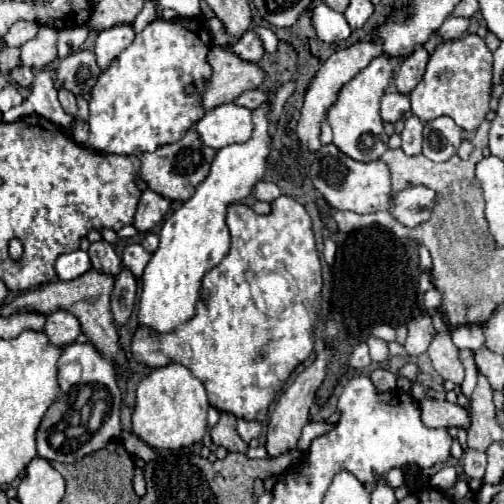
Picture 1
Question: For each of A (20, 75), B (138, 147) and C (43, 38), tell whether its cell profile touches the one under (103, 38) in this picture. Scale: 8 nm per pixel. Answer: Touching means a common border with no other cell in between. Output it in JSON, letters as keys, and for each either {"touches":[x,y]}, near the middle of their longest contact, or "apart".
{"A":"apart","B":{"touches":[121,52]},"C":"apart"}

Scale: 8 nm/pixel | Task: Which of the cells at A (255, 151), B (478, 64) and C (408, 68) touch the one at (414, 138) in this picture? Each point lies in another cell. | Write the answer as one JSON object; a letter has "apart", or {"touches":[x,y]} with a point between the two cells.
{"A":"apart","B":{"touches":[418,117]},"C":"apart"}

